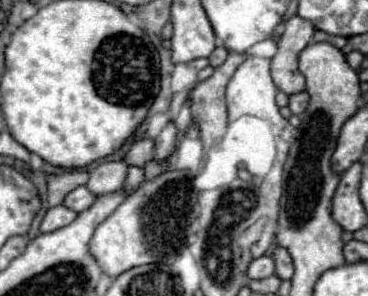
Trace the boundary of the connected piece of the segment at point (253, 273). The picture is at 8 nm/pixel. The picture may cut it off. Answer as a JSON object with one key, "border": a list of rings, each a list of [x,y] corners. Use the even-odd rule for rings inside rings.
{"border":[[[263,254],[249,264],[249,278],[267,278],[275,272],[275,260],[271,254]]]}

